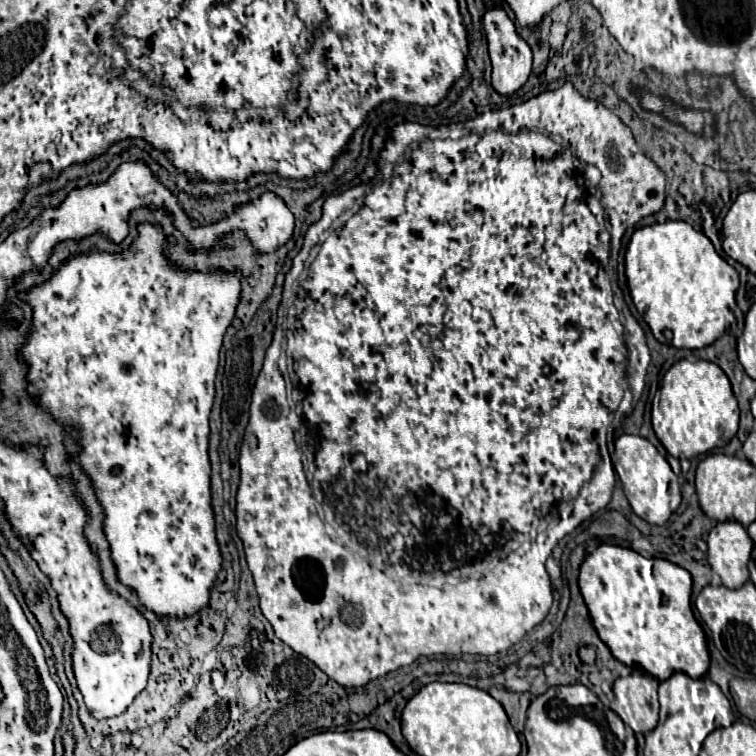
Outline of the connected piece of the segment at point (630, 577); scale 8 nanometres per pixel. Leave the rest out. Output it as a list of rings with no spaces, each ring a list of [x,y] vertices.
[[[601,544],[579,568],[579,590],[599,638],[619,662],[641,668],[659,682],[673,672],[701,678],[709,670],[707,640],[691,610],[691,574],[685,568],[665,558],[643,558],[631,548]]]

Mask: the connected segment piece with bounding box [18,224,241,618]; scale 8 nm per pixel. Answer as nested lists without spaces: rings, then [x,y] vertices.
[[[143,224],[139,226],[139,240],[133,244],[133,248],[129,252],[123,252],[123,254],[99,254],[99,252],[93,252],[89,256],[77,256],[77,258],[71,258],[63,268],[57,270],[57,274],[41,284],[41,286],[34,286],[29,291],[19,292],[18,298],[33,306],[35,314],[33,314],[31,333],[25,346],[22,347],[18,356],[24,362],[27,362],[31,366],[29,370],[29,392],[35,392],[39,394],[41,398],[41,404],[45,408],[51,410],[51,414],[65,426],[65,428],[75,428],[79,432],[79,442],[83,446],[81,454],[75,458],[83,468],[85,472],[93,478],[93,486],[95,486],[95,492],[99,496],[99,502],[105,510],[105,534],[107,534],[107,540],[111,544],[111,556],[113,556],[113,562],[117,566],[117,574],[119,574],[119,580],[127,586],[131,586],[137,594],[139,594],[139,600],[145,604],[145,608],[153,610],[155,614],[159,616],[177,616],[177,618],[183,618],[183,616],[191,616],[195,614],[199,608],[203,608],[207,602],[209,602],[209,590],[215,582],[215,576],[221,568],[221,554],[219,554],[219,544],[215,540],[215,520],[213,520],[213,508],[211,508],[211,488],[209,488],[209,476],[211,476],[211,466],[209,466],[209,456],[207,456],[207,446],[209,446],[209,414],[211,414],[211,406],[213,406],[213,398],[215,398],[215,374],[217,374],[217,362],[219,362],[219,352],[221,350],[221,342],[223,342],[223,334],[227,330],[227,326],[231,324],[233,316],[235,316],[235,306],[239,302],[239,294],[241,294],[241,284],[239,284],[239,278],[241,274],[235,272],[235,274],[225,274],[221,270],[213,270],[211,274],[201,274],[201,272],[181,272],[177,266],[169,266],[169,262],[165,260],[163,256],[163,248],[167,246],[161,230],[157,226],[149,226],[149,224]]]

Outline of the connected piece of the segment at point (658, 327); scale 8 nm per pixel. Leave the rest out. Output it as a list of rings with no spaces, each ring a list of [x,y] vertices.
[[[667,220],[663,224],[651,224],[651,226],[643,226],[639,230],[633,232],[631,240],[629,240],[629,246],[627,246],[627,252],[625,252],[625,276],[627,276],[627,288],[629,288],[629,294],[631,294],[631,300],[637,308],[637,312],[643,316],[643,320],[649,324],[653,336],[661,342],[661,344],[669,344],[669,346],[675,346],[675,348],[689,348],[689,350],[697,350],[697,348],[705,348],[709,344],[713,344],[723,332],[725,328],[735,320],[735,316],[731,314],[731,308],[735,308],[735,294],[739,288],[739,274],[733,266],[729,266],[713,248],[711,240],[695,230],[691,224],[683,222],[683,220]]]

